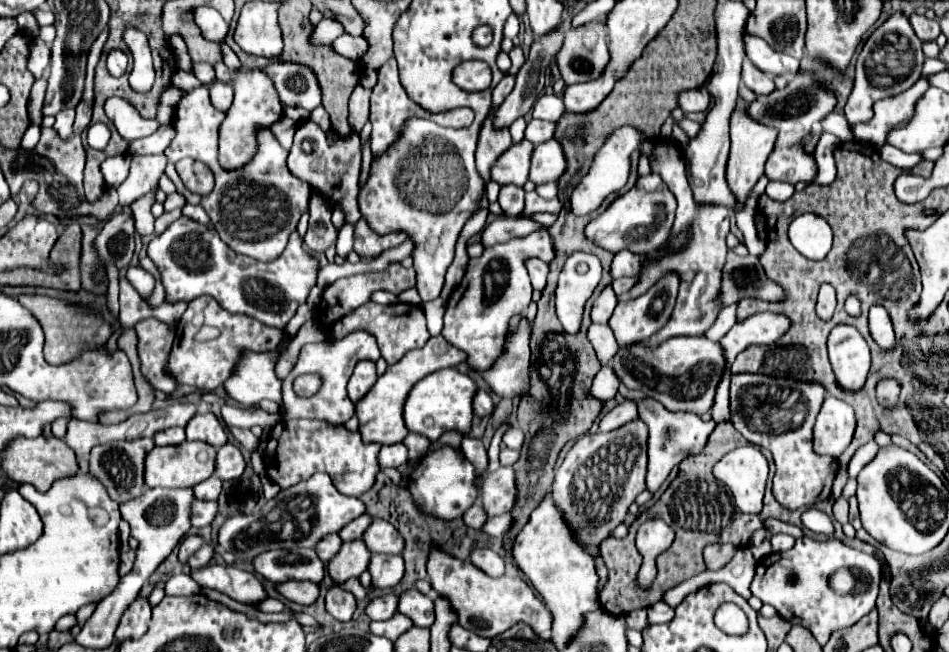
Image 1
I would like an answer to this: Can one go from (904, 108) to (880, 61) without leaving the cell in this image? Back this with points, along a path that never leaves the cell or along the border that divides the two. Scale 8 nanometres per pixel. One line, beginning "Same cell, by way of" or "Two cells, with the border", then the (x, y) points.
Two cells, with the border (850, 124), (861, 124), (861, 122), (869, 121), (874, 114), (873, 106), (879, 100), (906, 92), (918, 82), (920, 77), (923, 77)

